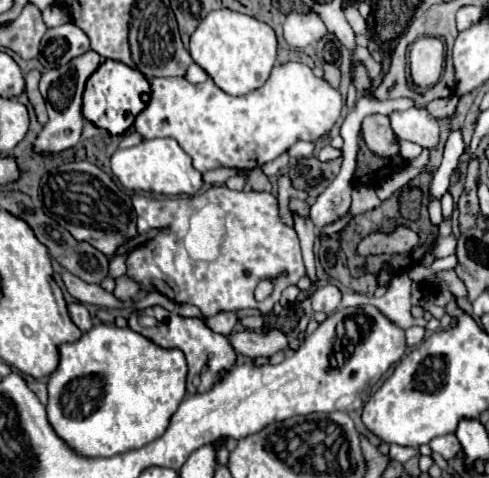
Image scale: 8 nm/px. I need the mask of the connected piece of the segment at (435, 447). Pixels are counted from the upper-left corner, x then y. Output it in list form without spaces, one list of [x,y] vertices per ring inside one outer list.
[[[442,435],[442,437],[436,437],[428,443],[432,447],[432,451],[440,453],[446,461],[452,461],[458,453],[460,453],[460,441],[456,439],[456,435]]]

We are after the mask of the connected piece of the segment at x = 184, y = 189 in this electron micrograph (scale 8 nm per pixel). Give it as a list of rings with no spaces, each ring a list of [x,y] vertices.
[[[150,139],[128,149],[118,149],[112,155],[110,165],[118,181],[136,193],[148,191],[158,195],[194,195],[204,185],[202,175],[192,167],[192,159],[174,139]]]

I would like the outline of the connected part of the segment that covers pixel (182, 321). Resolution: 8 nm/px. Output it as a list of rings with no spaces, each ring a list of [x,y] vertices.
[[[148,307],[144,311],[134,311],[128,319],[130,329],[144,335],[146,339],[154,341],[158,347],[164,349],[180,349],[188,363],[188,379],[186,379],[186,391],[190,395],[194,393],[206,393],[228,373],[228,369],[236,363],[236,351],[232,349],[228,337],[214,333],[206,327],[206,323],[198,317],[186,319],[176,313],[170,313],[162,307]]]

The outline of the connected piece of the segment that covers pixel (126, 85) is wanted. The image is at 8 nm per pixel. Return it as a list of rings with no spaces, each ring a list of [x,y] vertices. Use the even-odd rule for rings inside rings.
[[[106,59],[96,69],[96,73],[92,73],[92,77],[88,77],[86,81],[84,99],[82,99],[82,115],[88,121],[92,121],[96,127],[102,127],[112,135],[122,135],[134,123],[134,117],[146,107],[148,95],[150,95],[150,83],[140,71],[130,69],[128,65],[120,61]]]

